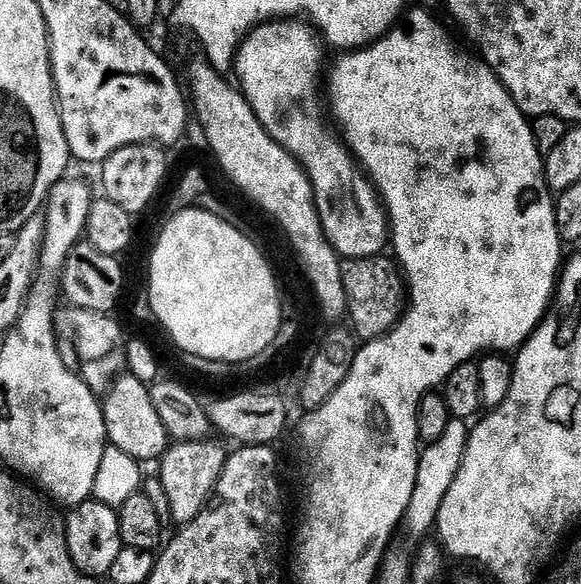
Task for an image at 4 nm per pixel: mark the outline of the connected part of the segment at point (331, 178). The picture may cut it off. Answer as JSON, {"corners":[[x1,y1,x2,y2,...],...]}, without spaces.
{"corners":[[279,19,257,25,242,44,238,46,238,55,234,58,233,72,238,72,237,84,260,123,277,145,294,157,294,160,306,170,310,185,314,188,314,205,318,213,336,211,342,223,352,227,352,211,348,205,354,205,360,219,368,221,368,215,378,215,384,206,371,182,364,176,363,170,356,164,355,158,348,152,345,144,334,142,332,134,322,122,322,109,318,106,318,75,322,69,322,45,319,34,309,24,300,19]]}

